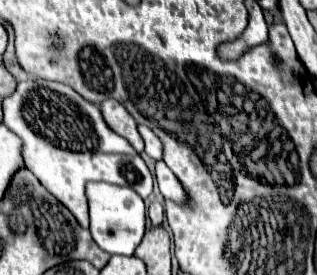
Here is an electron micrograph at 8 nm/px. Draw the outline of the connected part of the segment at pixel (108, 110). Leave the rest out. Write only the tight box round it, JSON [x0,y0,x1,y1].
[100,100,144,152]

